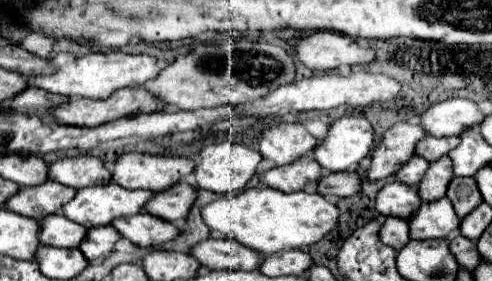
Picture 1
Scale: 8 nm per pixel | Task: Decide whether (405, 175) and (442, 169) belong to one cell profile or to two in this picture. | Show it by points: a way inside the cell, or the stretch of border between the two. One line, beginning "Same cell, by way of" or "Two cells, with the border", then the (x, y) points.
Two cells, with the border (418, 186), (418, 183), (420, 183), (420, 181), (423, 179), (424, 173), (428, 170), (430, 162)

